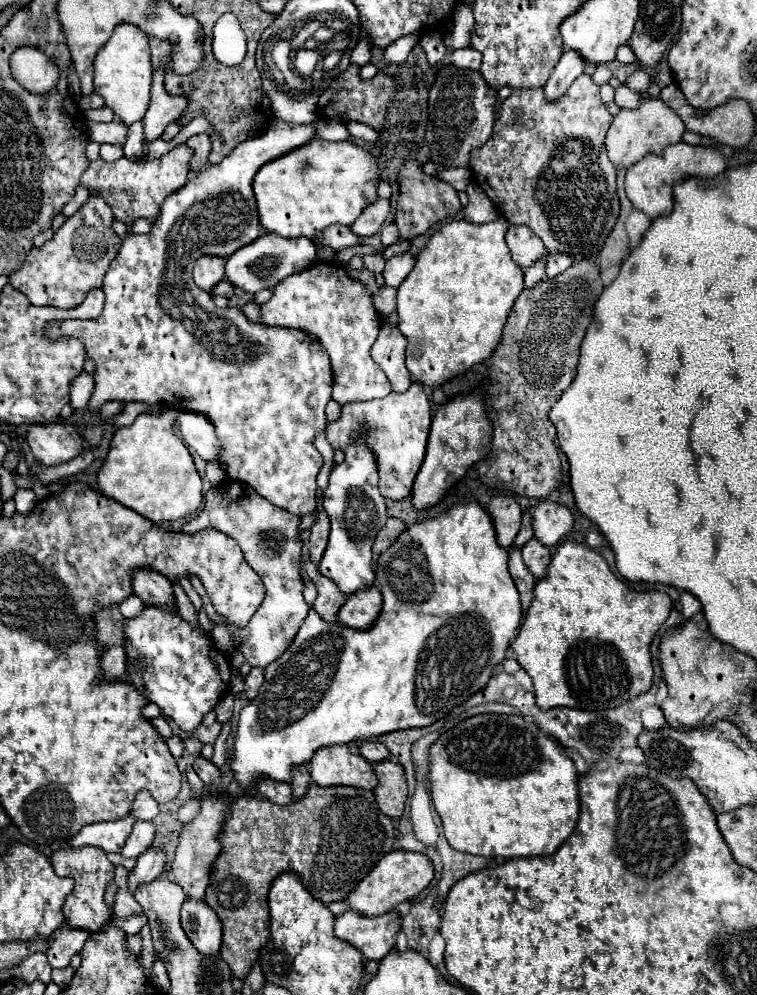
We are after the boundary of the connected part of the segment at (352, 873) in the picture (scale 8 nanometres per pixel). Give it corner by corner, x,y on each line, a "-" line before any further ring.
312,783
302,799
288,805
276,805
258,795
242,795
230,805
226,823
218,837
222,851
216,857
210,883
206,889
206,903
214,909
222,921
222,949
220,955
238,979
244,979
258,957
260,947
268,941
270,913
268,913
268,889
272,881
284,873
294,871
300,875
304,887
322,903
344,901
354,885
366,877
366,873
380,861
382,855
392,851
396,841
396,827
390,817
378,811
372,791
356,787
320,787

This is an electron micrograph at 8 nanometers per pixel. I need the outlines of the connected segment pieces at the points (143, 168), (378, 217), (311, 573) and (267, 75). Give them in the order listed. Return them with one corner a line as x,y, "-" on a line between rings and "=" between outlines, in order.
178,145
160,159
152,159
152,161
148,159
132,161
122,157
114,163
106,163
104,159
96,159
88,165
80,181
90,191
90,195
100,195
112,207
114,219
130,225
134,219
144,217
150,223
154,223
164,197
188,181
190,159
192,159
192,149
188,149
188,145
=
378,197
372,205
366,205
366,209
360,213
356,223
352,225
352,231
356,235
374,235
380,231
380,225
386,221
388,213
390,213
390,203
=
304,569
308,573
308,577
312,579
312,583
318,589
318,599
314,601
314,609
320,613
320,617
328,623
336,621
336,613
340,611
340,607
344,605
344,601
348,599
346,593
340,593
338,585
334,585
334,581
328,581
328,577
320,575
318,569
=
346,51
346,59
340,59
336,69
318,69
318,75
308,75
308,77
302,77
302,85
304,89
302,91
296,91
296,89
290,89
286,85
286,79
282,75
280,69
272,69
272,63
270,59
266,59
266,55
256,55
256,65
258,65
258,71
262,75
262,89
264,93
270,97
272,101
272,113
276,119
282,119
286,123
314,123
318,121
318,97
322,95
322,91
330,85
330,81
342,71
342,67
346,65
348,67
348,51

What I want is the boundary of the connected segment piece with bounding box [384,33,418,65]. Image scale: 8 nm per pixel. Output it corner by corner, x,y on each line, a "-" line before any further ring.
414,33
412,37
400,37
400,41
394,41
392,45
388,45
388,49
384,49
384,59
388,63
394,63
394,65
402,65
408,57
408,53
412,51
412,47
416,45
418,41
418,35

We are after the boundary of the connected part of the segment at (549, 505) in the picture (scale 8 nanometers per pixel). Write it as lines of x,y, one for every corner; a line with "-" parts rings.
544,501
542,505
536,505
532,515
534,515
534,535
548,547
556,545
574,525
572,511
556,501

